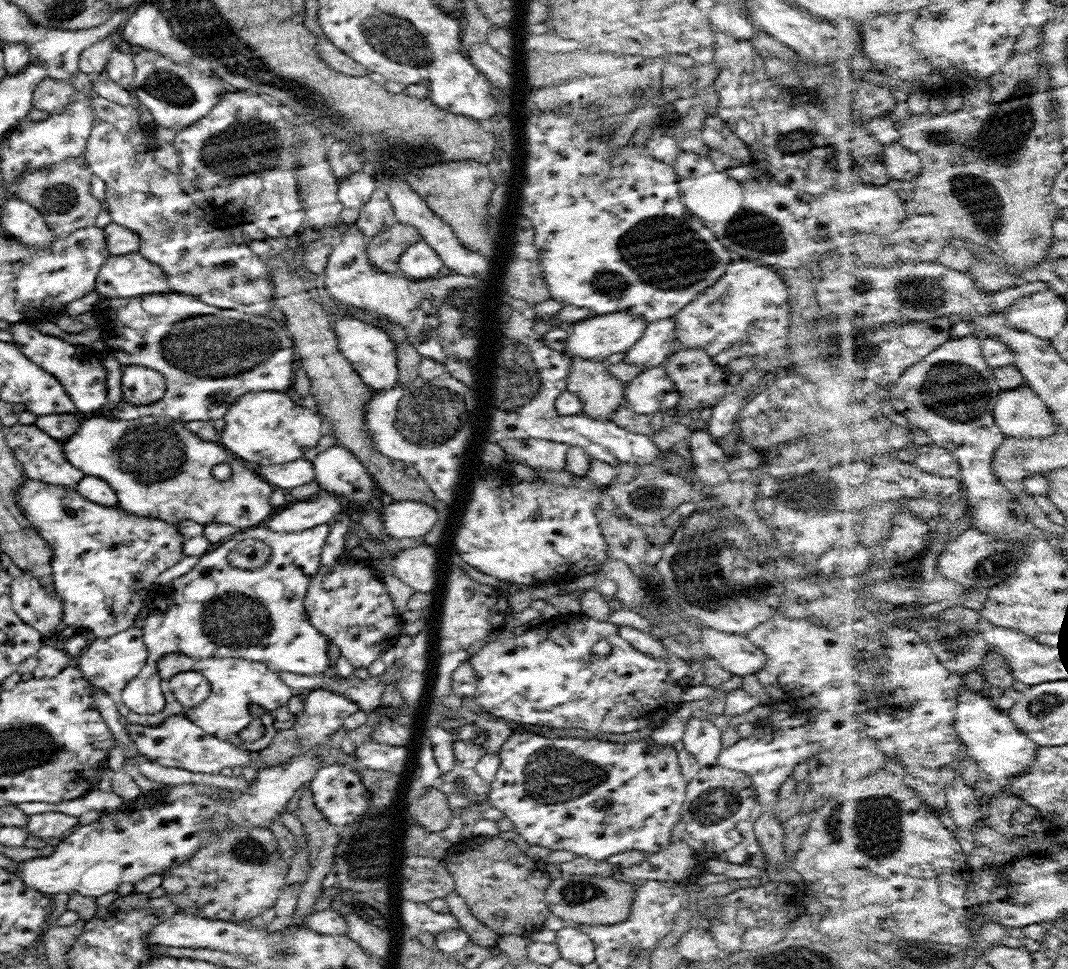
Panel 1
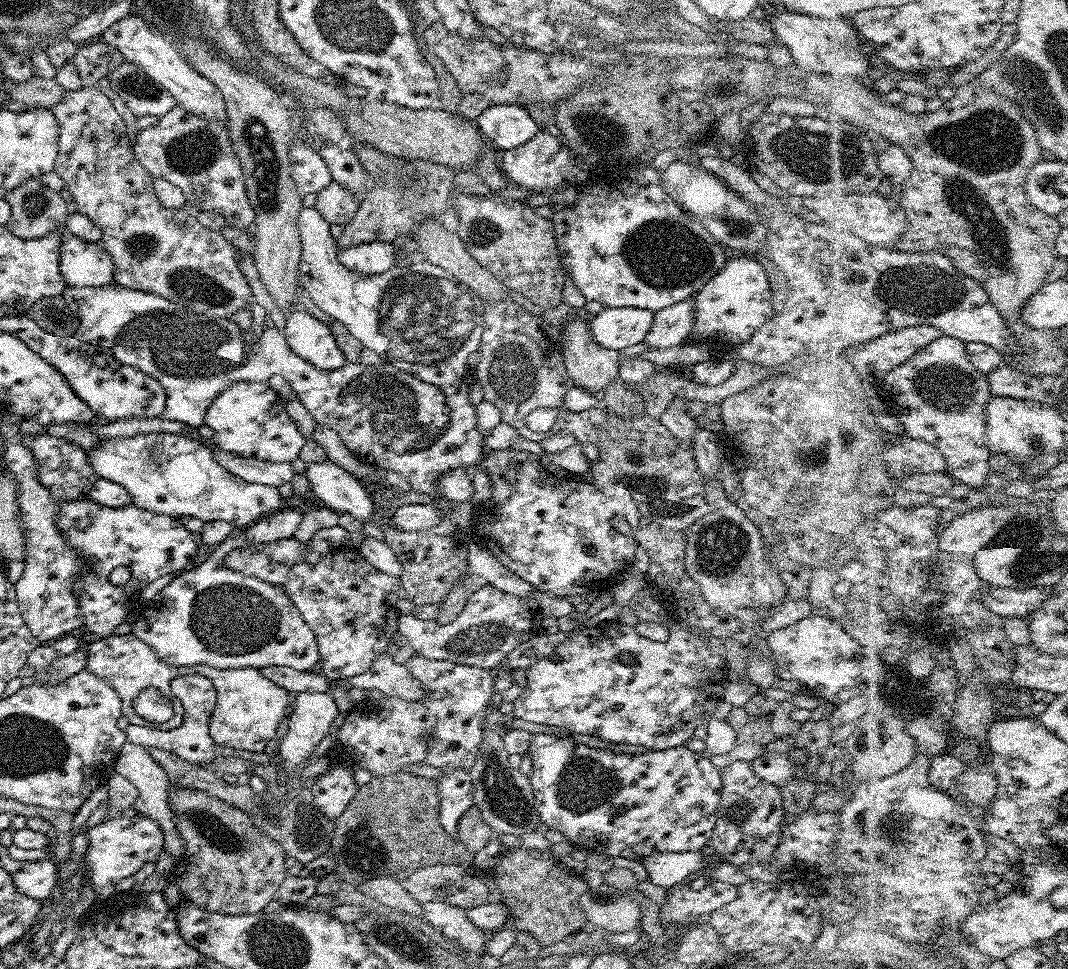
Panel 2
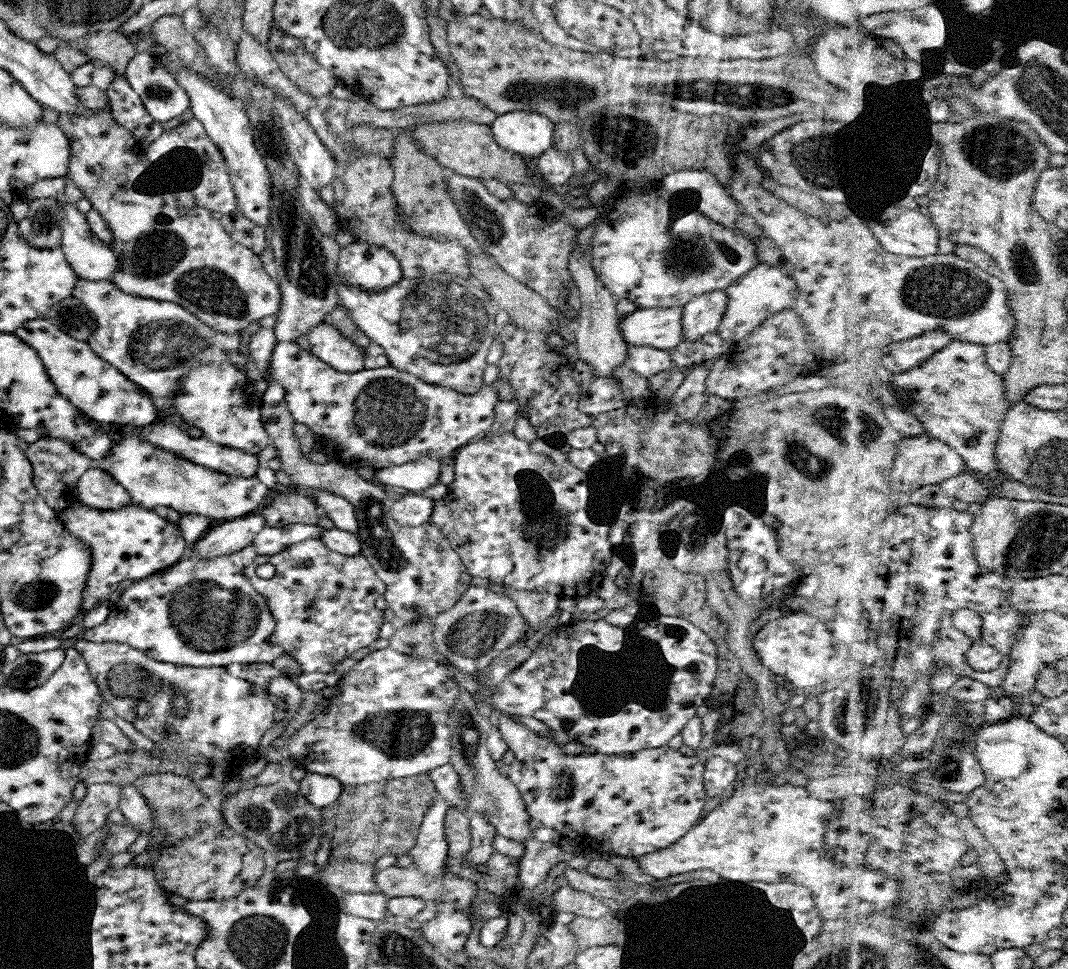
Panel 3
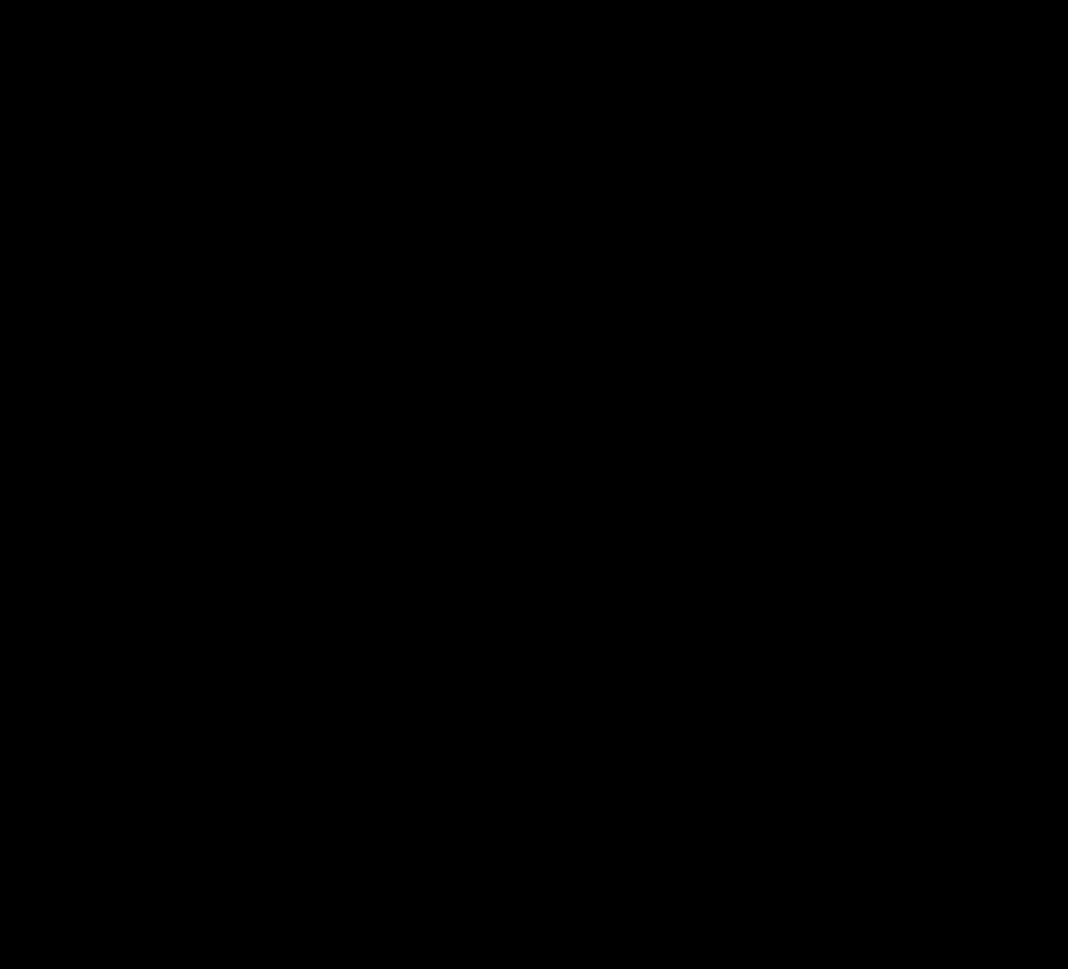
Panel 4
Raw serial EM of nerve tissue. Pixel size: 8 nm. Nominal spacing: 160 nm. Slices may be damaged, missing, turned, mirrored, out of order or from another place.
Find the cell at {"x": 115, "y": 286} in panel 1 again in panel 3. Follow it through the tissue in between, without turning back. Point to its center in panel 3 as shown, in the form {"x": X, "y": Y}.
{"x": 93, "y": 260}

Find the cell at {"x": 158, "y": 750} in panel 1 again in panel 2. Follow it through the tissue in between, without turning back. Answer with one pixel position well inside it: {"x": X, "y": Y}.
{"x": 191, "y": 741}

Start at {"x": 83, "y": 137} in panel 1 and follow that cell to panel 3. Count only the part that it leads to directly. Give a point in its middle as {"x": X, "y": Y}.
{"x": 3, "y": 160}

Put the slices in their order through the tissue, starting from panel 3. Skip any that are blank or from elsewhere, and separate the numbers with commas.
3, 2, 1

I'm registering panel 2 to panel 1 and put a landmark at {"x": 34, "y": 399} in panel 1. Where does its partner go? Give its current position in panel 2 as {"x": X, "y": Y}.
{"x": 42, "y": 402}

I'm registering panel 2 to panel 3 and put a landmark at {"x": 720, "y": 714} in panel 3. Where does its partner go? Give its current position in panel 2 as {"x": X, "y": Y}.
{"x": 738, "y": 718}

